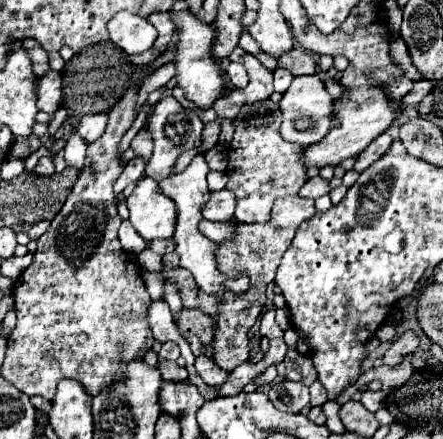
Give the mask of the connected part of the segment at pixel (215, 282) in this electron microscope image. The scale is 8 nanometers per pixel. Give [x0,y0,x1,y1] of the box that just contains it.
[159,154,249,298]

